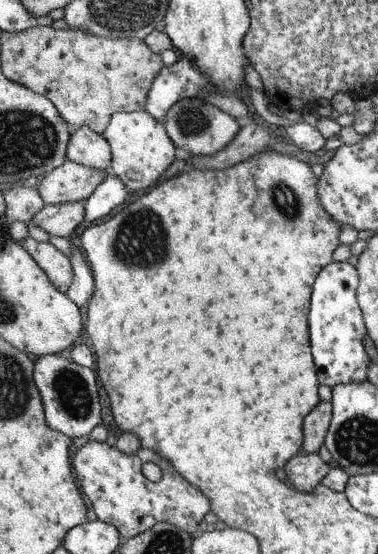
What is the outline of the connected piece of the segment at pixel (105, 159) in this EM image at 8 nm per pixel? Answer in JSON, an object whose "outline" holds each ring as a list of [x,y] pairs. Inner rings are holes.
{"outline":[[[80,126],[71,129],[66,158],[94,169],[105,169],[110,166],[111,153],[102,135],[95,134],[86,126]]]}

